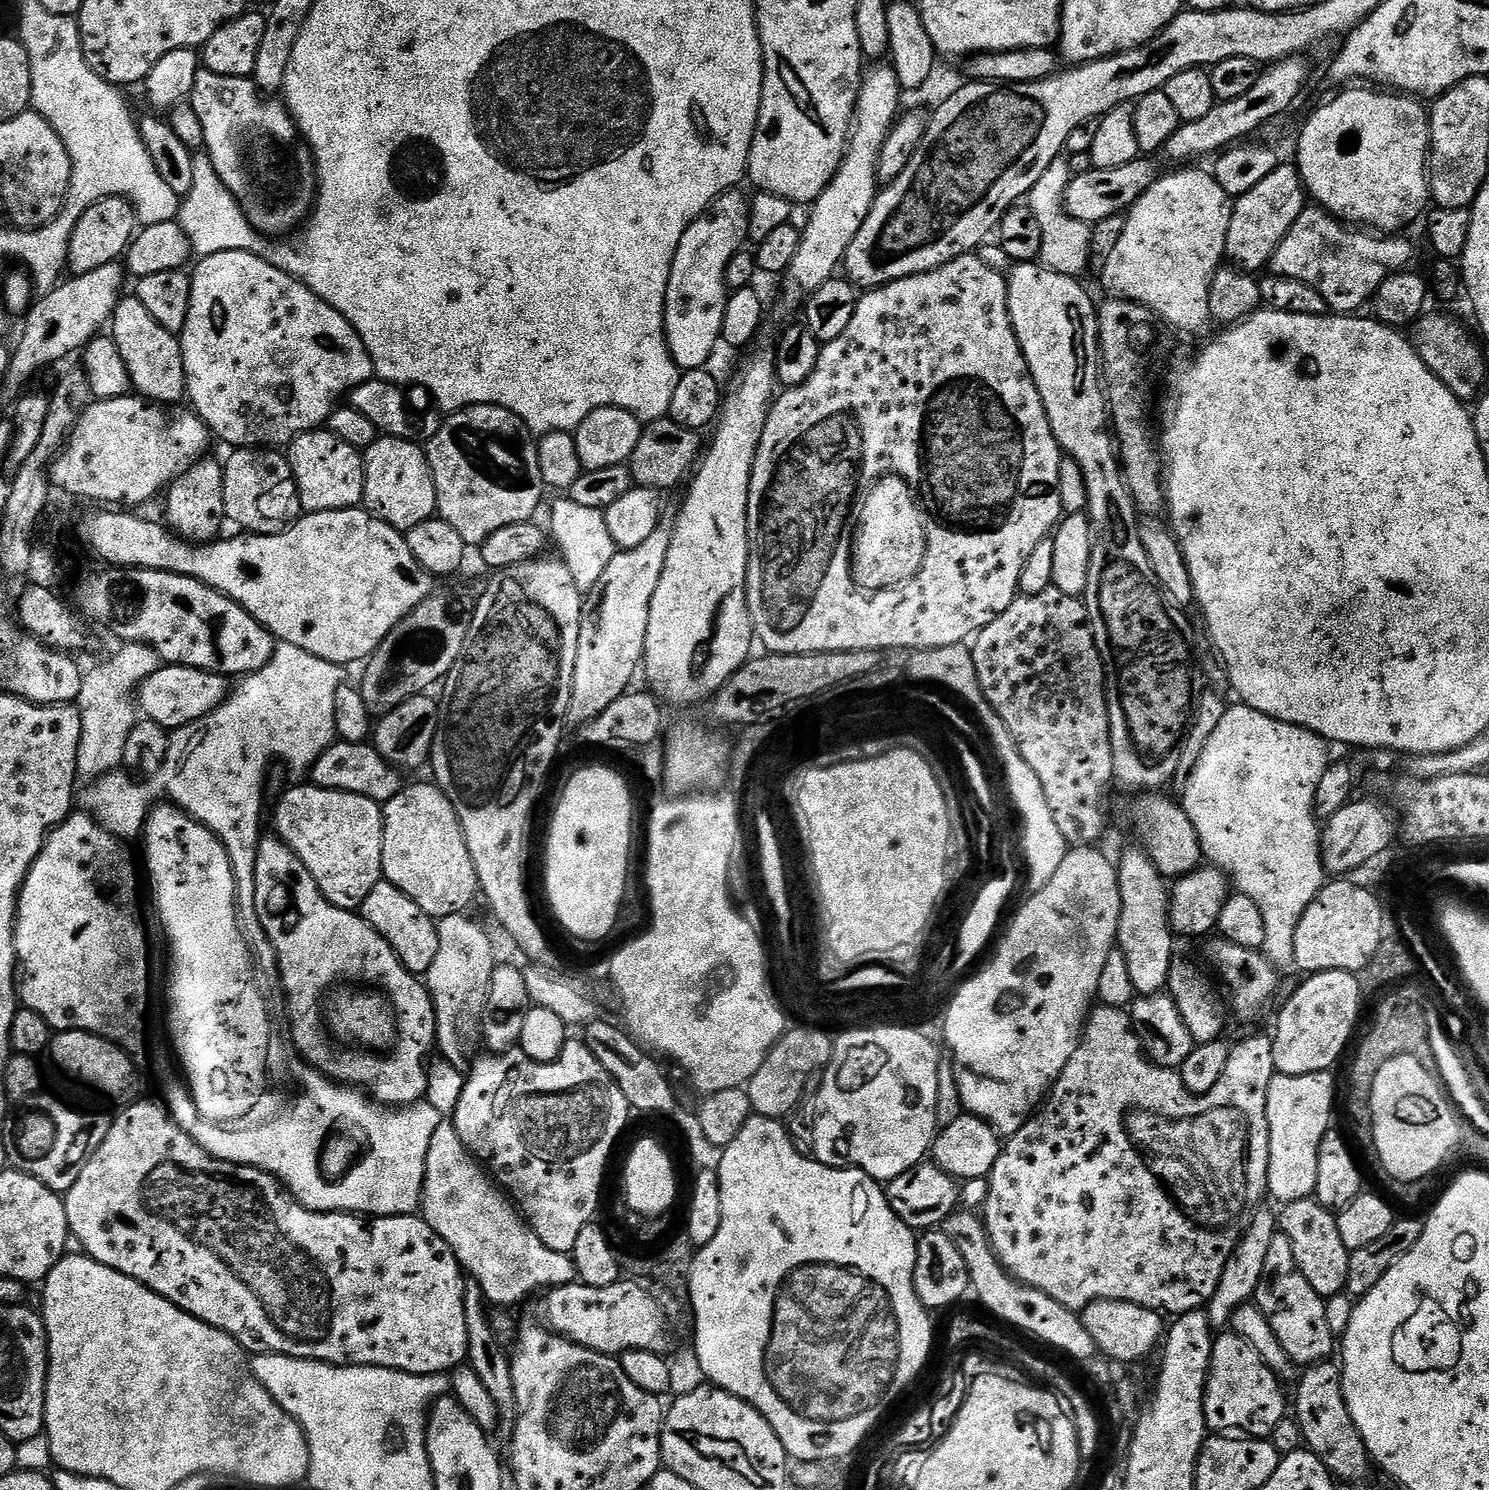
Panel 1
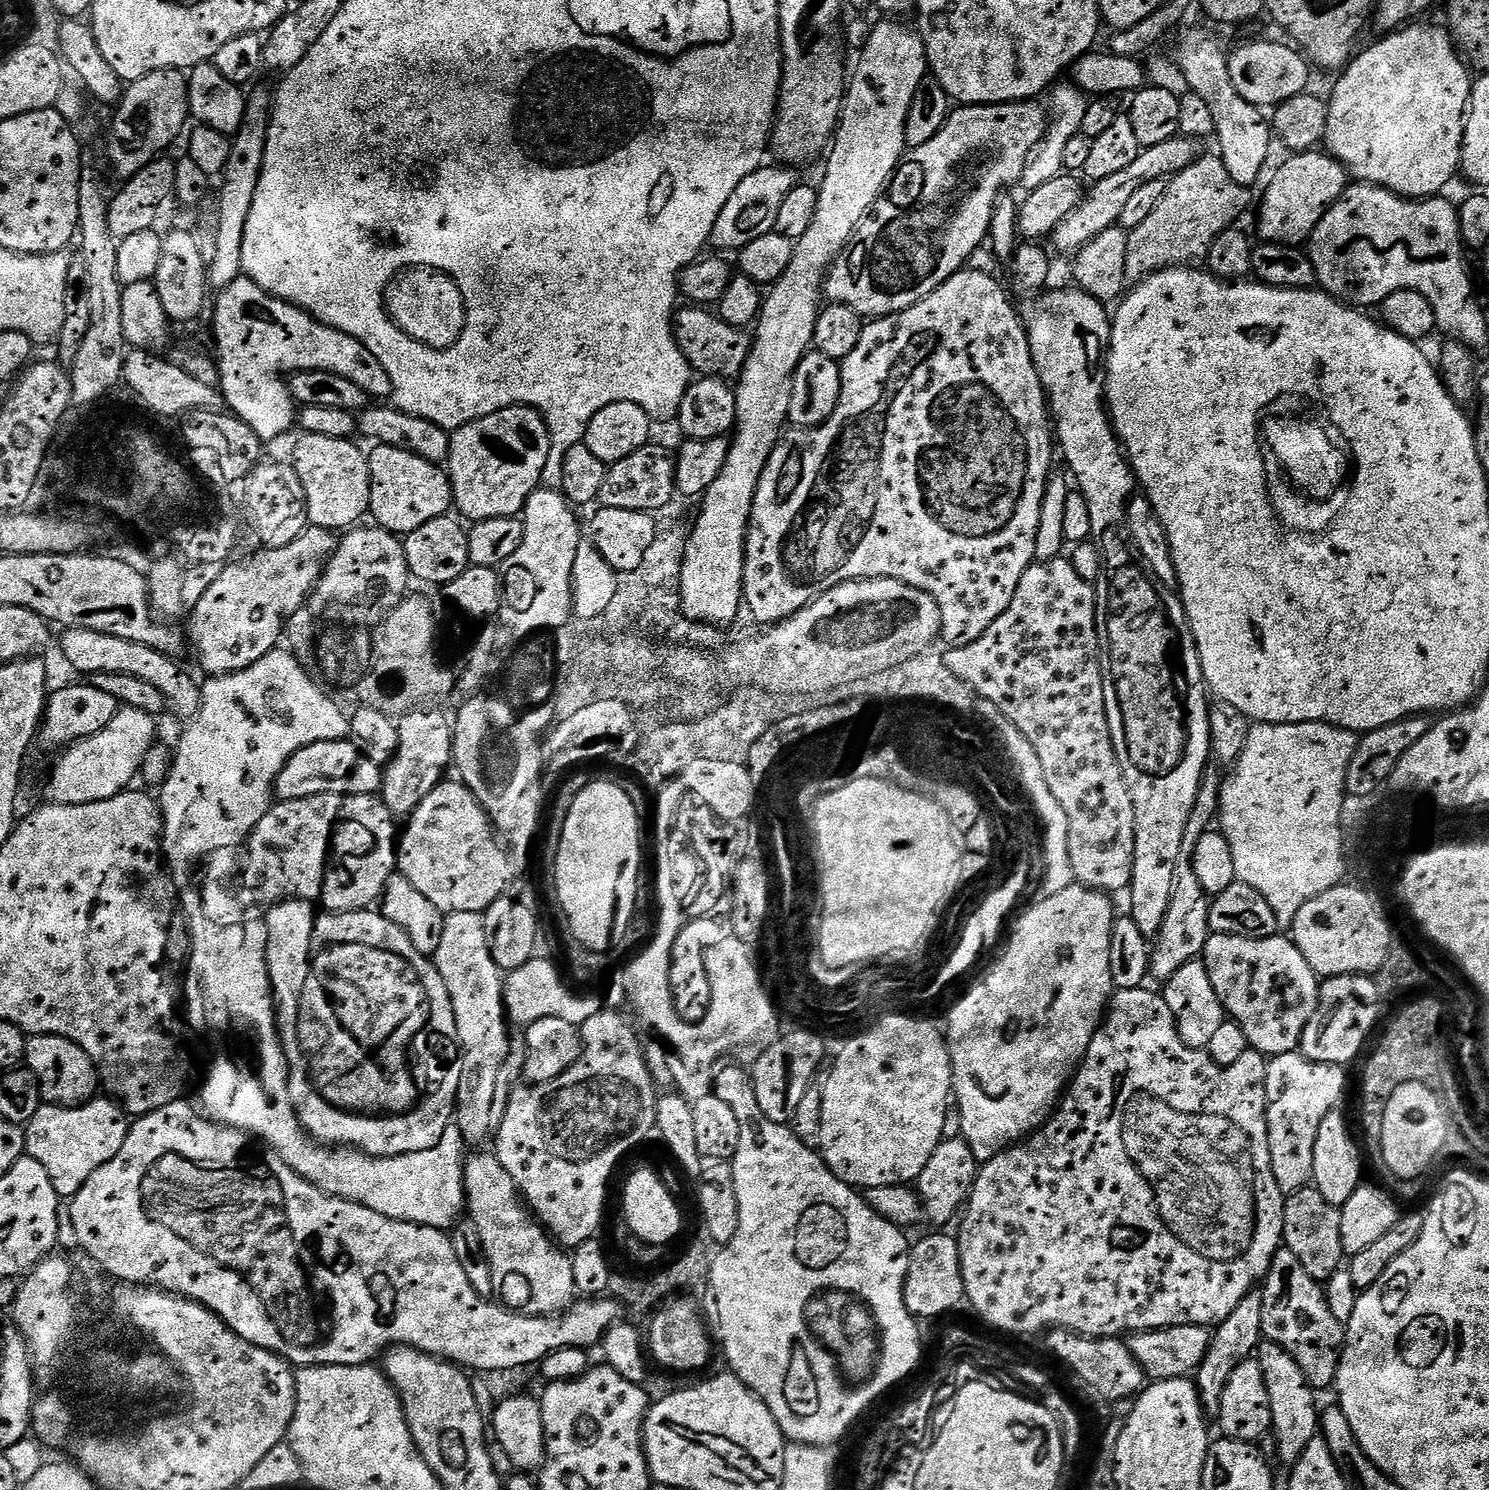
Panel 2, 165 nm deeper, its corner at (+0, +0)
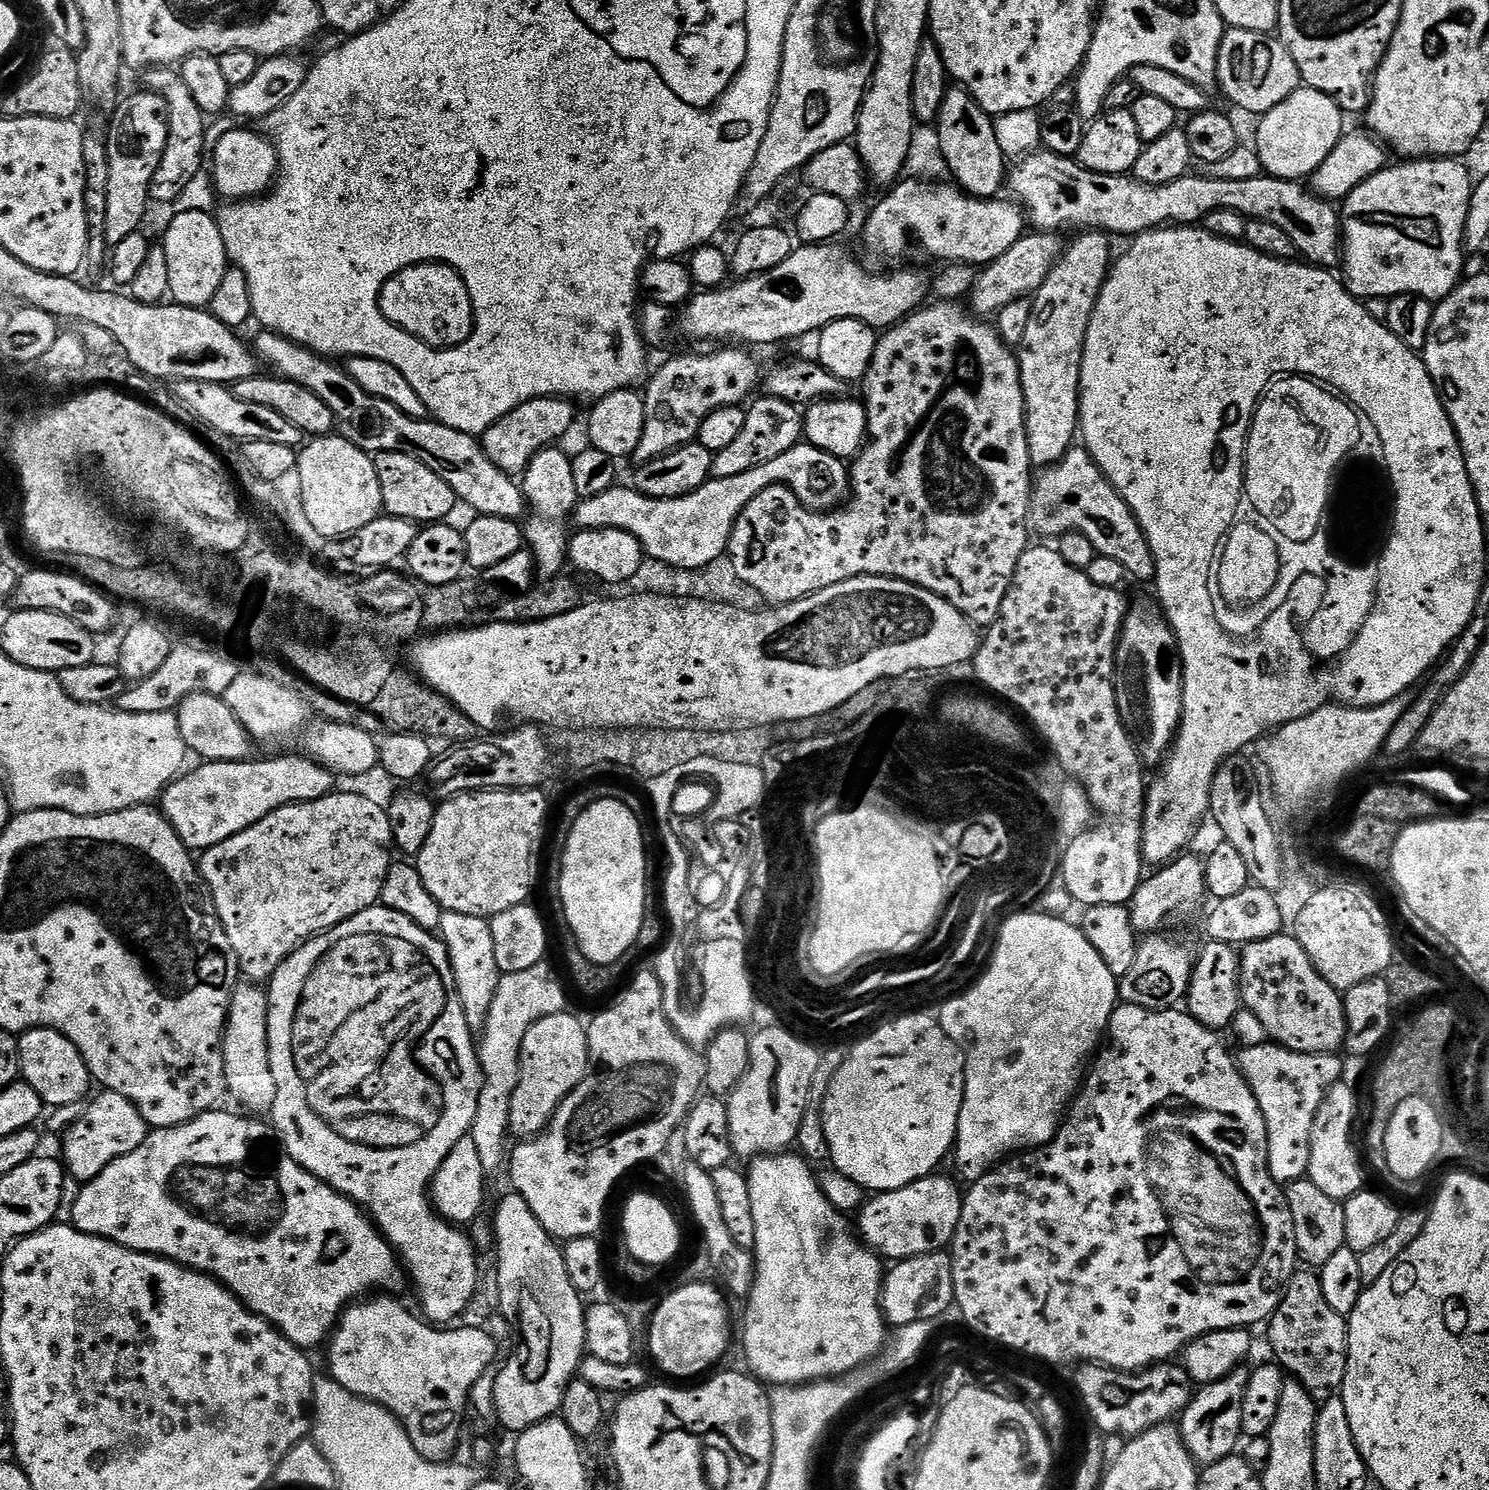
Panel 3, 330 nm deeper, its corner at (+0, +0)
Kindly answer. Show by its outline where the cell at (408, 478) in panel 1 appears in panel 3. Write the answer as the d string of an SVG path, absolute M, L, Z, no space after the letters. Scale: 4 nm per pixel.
M377 452L376 473L378 474L378 486L382 486L382 502L384 512L390 516L396 516L400 520L410 520L413 525L427 526L437 522L444 522L455 508L458 501L454 490L425 466L418 462L418 458L410 458L410 454L398 454L397 452Z

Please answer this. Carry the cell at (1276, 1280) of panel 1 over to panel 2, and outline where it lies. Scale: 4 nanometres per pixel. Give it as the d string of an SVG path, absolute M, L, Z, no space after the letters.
M1287 1246L1274 1254L1272 1265L1262 1281L1262 1330L1264 1340L1273 1340L1302 1366L1313 1389L1331 1389L1336 1383L1340 1354L1344 1350L1345 1325L1334 1318L1321 1281L1310 1278L1302 1270L1302 1262L1294 1258Z

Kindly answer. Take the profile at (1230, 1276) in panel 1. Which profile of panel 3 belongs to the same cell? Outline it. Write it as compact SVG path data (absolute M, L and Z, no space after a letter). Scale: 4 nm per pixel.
M1241 1366L1218 1382L1203 1385L1184 1408L1178 1427L1186 1450L1190 1450L1197 1465L1207 1466L1222 1462L1237 1451L1242 1440L1242 1398L1246 1394L1248 1374L1249 1369Z

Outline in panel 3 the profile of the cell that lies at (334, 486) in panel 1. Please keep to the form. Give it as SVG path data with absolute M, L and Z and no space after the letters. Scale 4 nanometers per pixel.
M329 434L309 439L299 449L296 470L302 476L302 503L306 515L325 538L352 536L380 519L384 512L375 459L345 436Z

